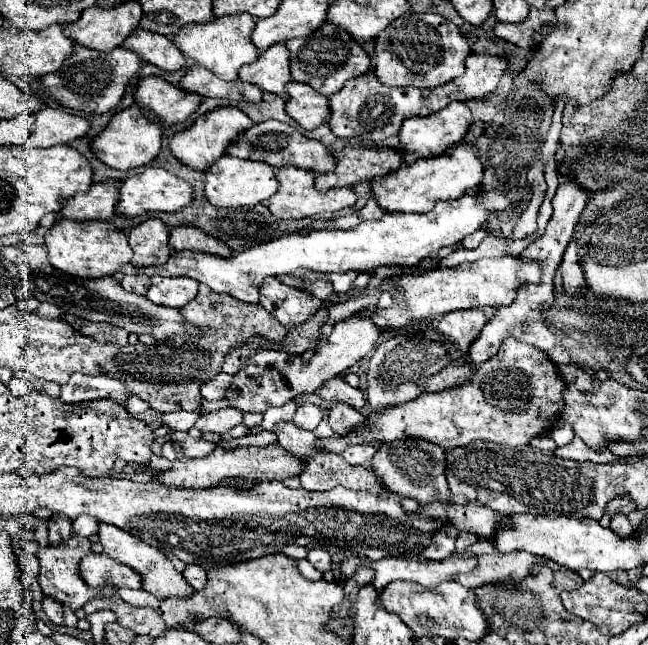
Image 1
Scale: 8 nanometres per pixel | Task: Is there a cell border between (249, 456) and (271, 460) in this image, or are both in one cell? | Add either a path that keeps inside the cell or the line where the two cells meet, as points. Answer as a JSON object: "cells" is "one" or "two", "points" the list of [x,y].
{"cells":"one","points":[[260,459]]}

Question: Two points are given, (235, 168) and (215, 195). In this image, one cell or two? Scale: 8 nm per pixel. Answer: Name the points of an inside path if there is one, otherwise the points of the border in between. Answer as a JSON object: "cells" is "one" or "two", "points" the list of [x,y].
{"cells":"one","points":[[227,176],[219,195]]}

